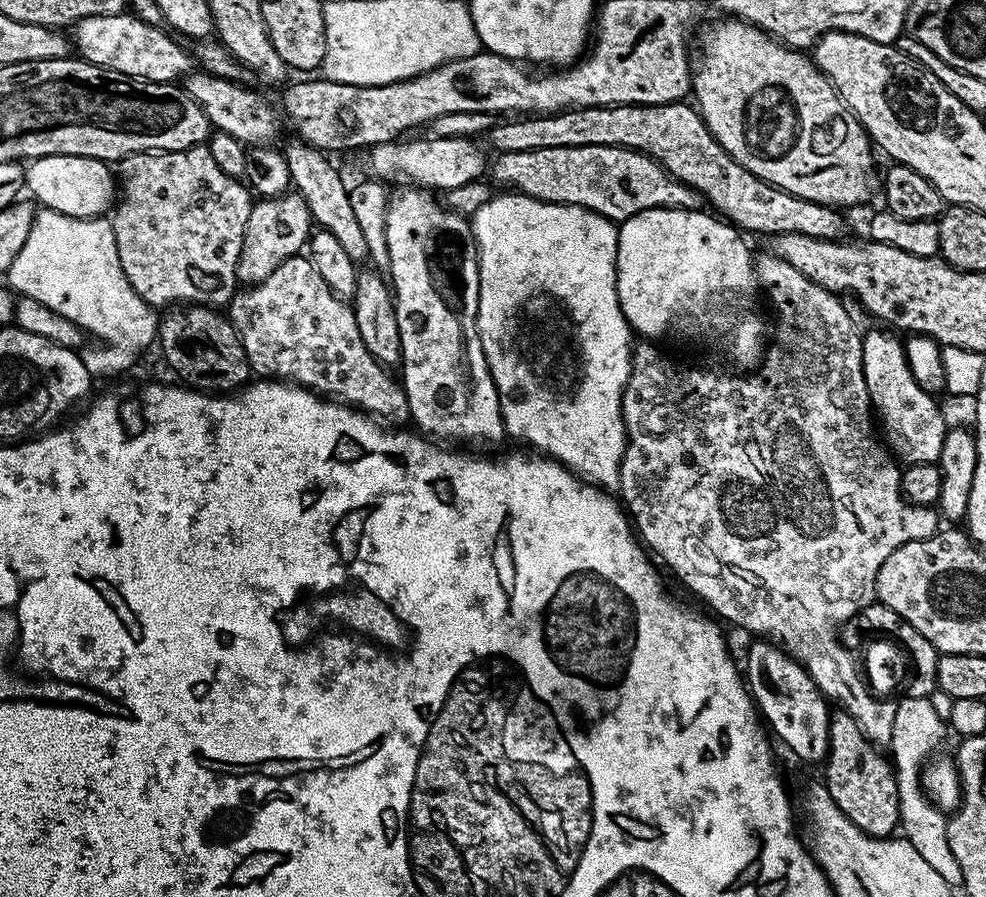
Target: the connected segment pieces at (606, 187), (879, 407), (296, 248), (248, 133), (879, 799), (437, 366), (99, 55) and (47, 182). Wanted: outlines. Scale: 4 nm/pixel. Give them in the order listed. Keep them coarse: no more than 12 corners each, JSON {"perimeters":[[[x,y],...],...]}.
{"perimeters":[[[618,146],[501,152],[522,196],[613,222],[699,209],[700,193]],[[863,333],[866,390],[883,443],[936,464],[946,431],[900,336]],[[298,194],[257,199],[246,218],[237,281],[270,278],[307,245]],[[196,70],[182,87],[216,132],[264,146],[276,112],[243,83]],[[831,713],[823,787],[856,831],[900,823],[893,761]],[[387,201],[408,414],[436,442],[505,439],[476,329],[469,221]],[[135,14],[74,26],[83,59],[171,84],[194,68],[175,35]],[[31,161],[25,187],[51,211],[93,219],[115,203],[105,161]]]}

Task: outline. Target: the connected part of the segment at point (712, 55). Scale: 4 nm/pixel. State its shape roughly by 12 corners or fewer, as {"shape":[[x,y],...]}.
{"shape":[[717,19],[693,97],[734,162],[864,204],[874,145],[811,55]]}

